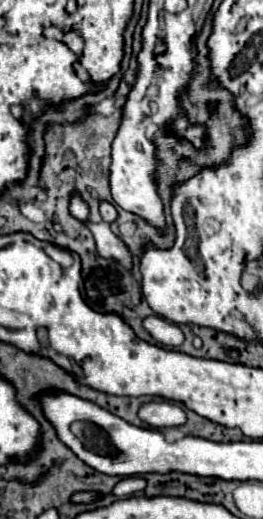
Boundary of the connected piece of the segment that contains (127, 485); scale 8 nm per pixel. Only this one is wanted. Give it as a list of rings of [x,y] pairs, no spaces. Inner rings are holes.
[[[140,476],[123,477],[113,488],[112,493],[115,496],[125,497],[136,492],[142,492],[146,486],[146,480]]]

